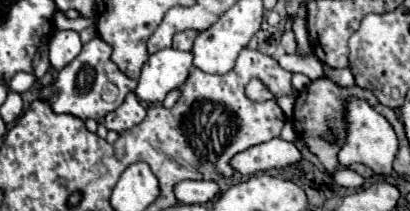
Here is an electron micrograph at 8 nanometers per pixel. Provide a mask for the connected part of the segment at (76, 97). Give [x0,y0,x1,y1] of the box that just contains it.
[40,36,138,120]

